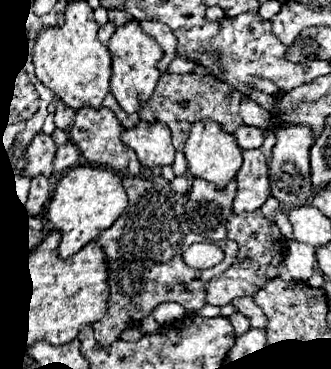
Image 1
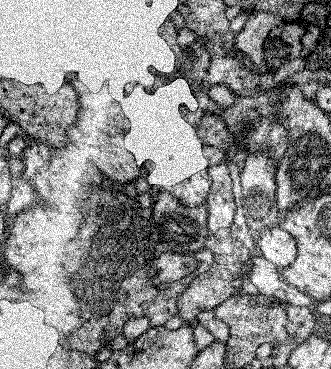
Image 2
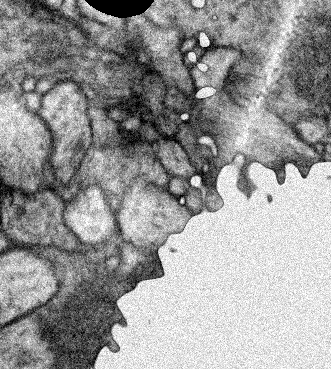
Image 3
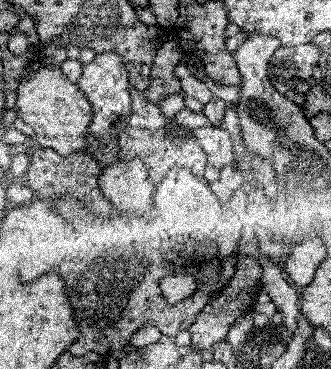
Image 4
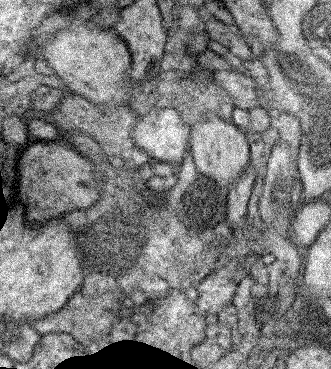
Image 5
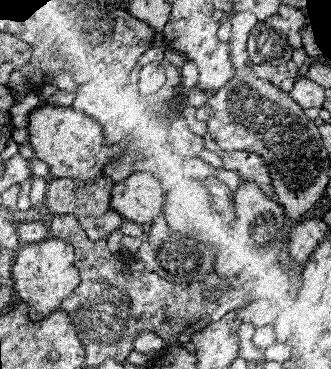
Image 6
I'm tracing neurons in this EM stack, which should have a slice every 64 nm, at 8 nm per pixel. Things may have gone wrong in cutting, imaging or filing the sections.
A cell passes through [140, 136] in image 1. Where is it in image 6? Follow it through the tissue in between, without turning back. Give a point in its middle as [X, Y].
[138, 197]

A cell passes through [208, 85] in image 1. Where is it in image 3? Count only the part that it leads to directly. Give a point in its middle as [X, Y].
[116, 166]

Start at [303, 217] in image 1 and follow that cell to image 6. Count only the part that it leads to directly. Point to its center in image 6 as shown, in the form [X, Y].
[304, 239]

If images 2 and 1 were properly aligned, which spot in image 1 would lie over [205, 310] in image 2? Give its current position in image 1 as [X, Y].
[239, 299]

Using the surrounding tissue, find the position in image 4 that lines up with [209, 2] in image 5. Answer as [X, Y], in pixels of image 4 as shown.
[185, 62]

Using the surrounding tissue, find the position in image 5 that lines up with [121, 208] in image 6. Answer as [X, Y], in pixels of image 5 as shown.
[151, 146]

